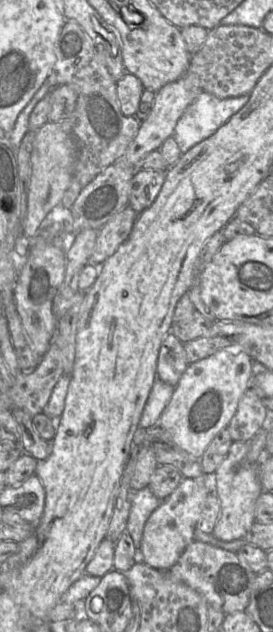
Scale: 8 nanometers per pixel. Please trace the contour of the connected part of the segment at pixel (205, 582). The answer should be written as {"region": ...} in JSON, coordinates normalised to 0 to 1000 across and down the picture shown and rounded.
{"region":[[[722,854],[678,866],[615,907],[626,915],[645,915],[729,937],[762,959],[824,972],[901,965],[941,911],[861,873]]]}

